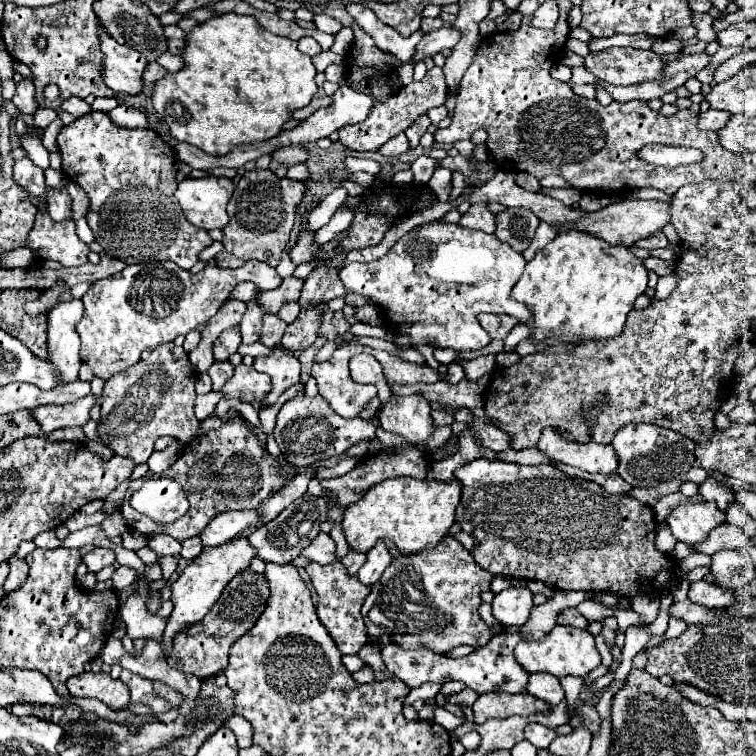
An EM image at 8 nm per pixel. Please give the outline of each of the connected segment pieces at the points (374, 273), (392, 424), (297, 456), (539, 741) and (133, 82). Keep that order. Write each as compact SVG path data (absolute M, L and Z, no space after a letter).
M433 221L433 223L425 223L417 229L411 229L407 235L403 235L393 247L391 251L381 257L379 261L373 261L373 263L349 263L341 269L341 281L343 285L349 289L349 291L355 291L355 293L361 293L365 297L371 297L383 311L385 315L385 323L391 331L395 333L405 333L405 335L411 335L413 337L413 343L427 343L427 339L435 339L435 345L433 347L451 347L455 351L479 351L483 347L487 347L491 343L491 339L487 339L487 333L485 329L479 325L477 321L477 315L479 313L507 313L507 315L513 315L517 317L519 321L527 321L529 319L529 309L525 309L523 303L517 303L515 299L511 299L511 289L513 285L517 283L517 279L521 277L523 273L523 267L525 267L525 259L521 253L515 253L513 249L509 249L509 245L497 241L495 235L489 235L489 233L481 233L481 231L473 231L473 229L467 229L467 227L461 227L461 225L453 225L453 223L443 223L443 221Z
M421 395L391 397L381 405L377 419L385 431L403 435L413 445L423 443L435 431L429 401Z
M303 395L303 397L295 397L295 399L287 401L281 407L273 435L277 439L277 445L283 453L283 457L291 465L309 467L321 459L329 459L329 457L345 453L351 445L355 445L363 439L373 439L375 429L377 429L377 425L373 425L371 421L365 421L359 417L355 417L355 419L339 417L321 395L315 395L315 397Z
M537 723L525 727L525 739L531 741L537 749L549 747L549 743L551 743L555 737L557 737L557 733L555 733L553 729L547 729L547 727L537 725Z
M99 33L101 37L101 51L105 53L105 61L103 61L103 81L117 93L117 95L139 95L143 91L143 73L147 67L147 59L145 55L119 45L113 37L109 37L107 33Z

